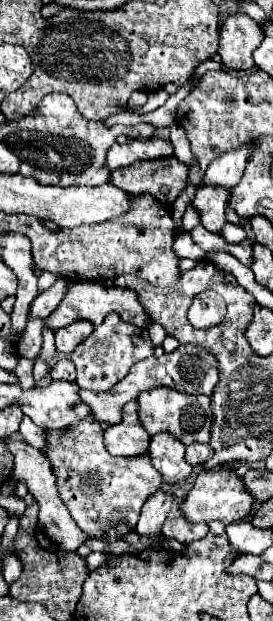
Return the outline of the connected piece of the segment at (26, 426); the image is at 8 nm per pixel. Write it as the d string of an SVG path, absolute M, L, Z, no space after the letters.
M23 416L19 432L21 432L23 440L25 440L27 444L31 444L33 448L39 448L39 450L41 450L41 448L45 446L45 432L43 432L41 428L37 428L29 416Z

